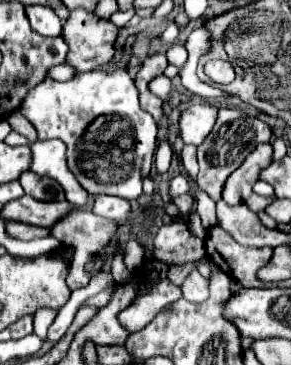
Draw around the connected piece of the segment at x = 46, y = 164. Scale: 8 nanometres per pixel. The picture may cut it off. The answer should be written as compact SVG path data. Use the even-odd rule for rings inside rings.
M58 139L50 141L36 141L30 145L32 161L30 171L38 175L48 175L58 181L66 193L66 199L78 207L82 207L88 199L86 189L76 181L76 177L70 173L66 165L66 145Z

